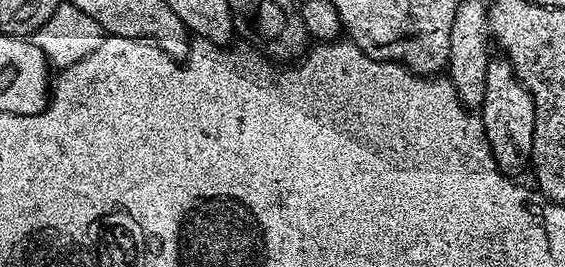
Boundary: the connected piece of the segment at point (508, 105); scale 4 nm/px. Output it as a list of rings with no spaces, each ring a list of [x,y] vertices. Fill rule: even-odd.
[[[507,58],[489,59],[486,66],[486,98],[478,110],[480,126],[490,142],[494,162],[501,172],[516,178],[532,159],[534,126],[536,125],[536,107],[530,90],[516,77],[512,64]]]

